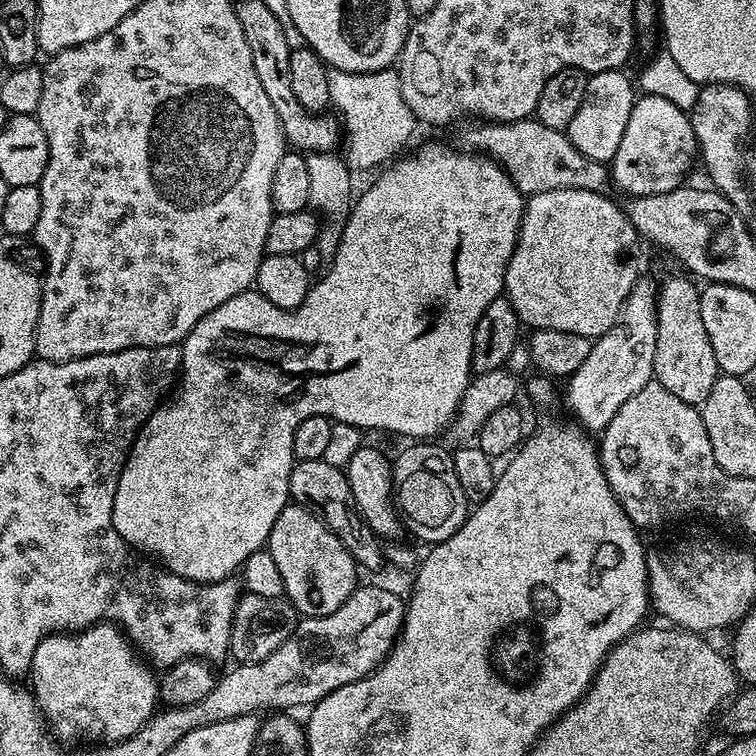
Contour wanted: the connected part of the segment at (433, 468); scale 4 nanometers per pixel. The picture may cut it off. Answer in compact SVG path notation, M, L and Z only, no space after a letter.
M412 442L409 445L409 448L402 449L400 457L395 457L394 460L394 503L401 517L407 521L407 531L409 528L418 539L425 540L425 545L441 544L462 526L462 522L468 517L470 505L454 474L454 462L449 449L439 448L436 442Z

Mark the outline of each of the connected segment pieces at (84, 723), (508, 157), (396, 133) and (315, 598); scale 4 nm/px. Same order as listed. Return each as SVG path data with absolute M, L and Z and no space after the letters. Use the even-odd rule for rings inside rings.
M105 622L81 628L75 634L57 632L42 638L34 650L30 691L36 697L36 704L48 721L53 736L64 742L92 740L88 742L96 746L107 746L138 734L138 730L157 715L156 700L158 704L162 696L162 684L155 674L157 675L123 631L116 625Z
M529 118L515 120L509 124L476 122L464 132L463 147L487 154L497 161L516 184L516 189L525 194L546 190L585 188L591 192L604 192L610 184L608 164L594 158L586 158L570 142L570 138L558 128L546 126L542 121ZM607 186L607 187L606 187Z
M394 68L376 72L329 69L327 81L331 107L340 112L342 156L350 170L379 169L395 159L416 126L415 116L402 98L399 71Z
M290 502L284 507L282 514L278 514L274 522L274 530L270 530L266 547L273 556L274 563L278 565L279 572L282 573L284 596L296 607L301 617L334 614L334 610L338 610L338 606L342 606L342 602L346 602L346 598L350 598L350 594L358 587L358 580L356 580L358 565L350 550L342 546L339 538L320 521L316 513L302 504Z

